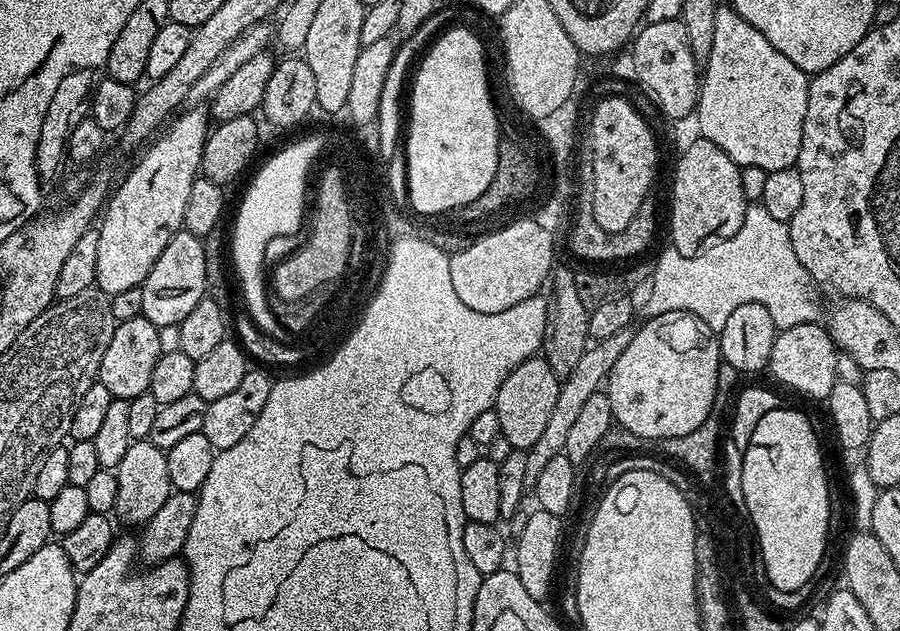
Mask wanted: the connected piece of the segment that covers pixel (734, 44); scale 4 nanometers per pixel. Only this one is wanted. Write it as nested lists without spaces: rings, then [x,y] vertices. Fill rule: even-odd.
[[[731,6],[717,7],[714,14],[714,42],[710,51],[710,60],[702,68],[700,98],[696,101],[696,111],[694,113],[694,120],[700,123],[699,135],[705,140],[714,142],[714,146],[718,146],[718,150],[726,150],[726,154],[730,154],[732,161],[739,164],[741,168],[762,166],[762,170],[769,173],[774,170],[786,170],[793,167],[798,158],[798,150],[802,150],[802,126],[806,118],[809,79],[809,73],[798,70],[798,66],[794,66],[794,62],[790,62],[790,58],[786,58],[786,54],[778,54],[778,50],[774,50],[774,46],[770,46],[770,42],[766,42],[766,38],[762,38],[762,34],[758,30],[754,30],[754,26],[750,26],[750,22],[743,20]]]

